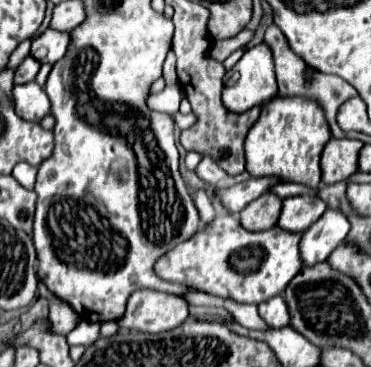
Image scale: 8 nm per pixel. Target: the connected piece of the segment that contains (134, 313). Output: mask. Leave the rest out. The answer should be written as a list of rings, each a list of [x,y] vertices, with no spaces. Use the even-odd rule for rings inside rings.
[[[144,289],[128,299],[126,313],[118,319],[118,327],[142,333],[162,333],[182,325],[186,317],[188,303],[180,295]]]

